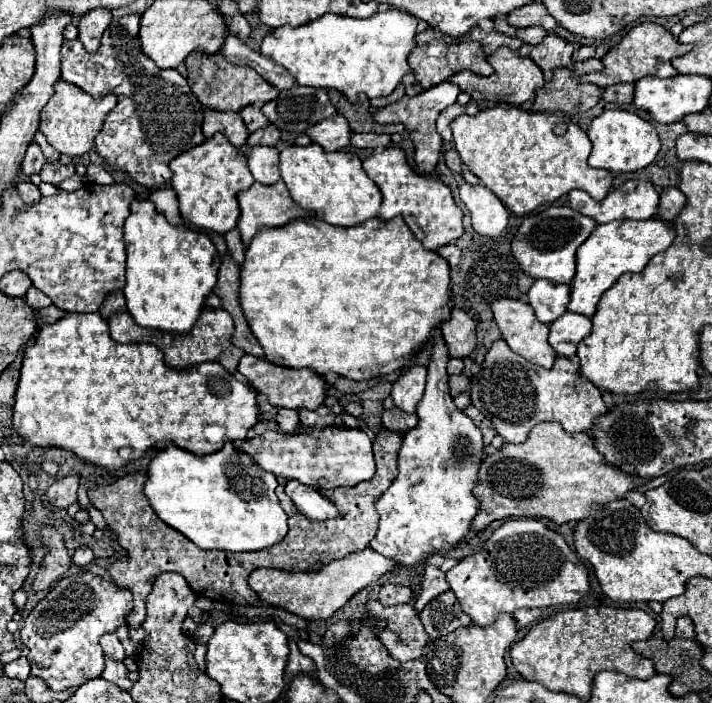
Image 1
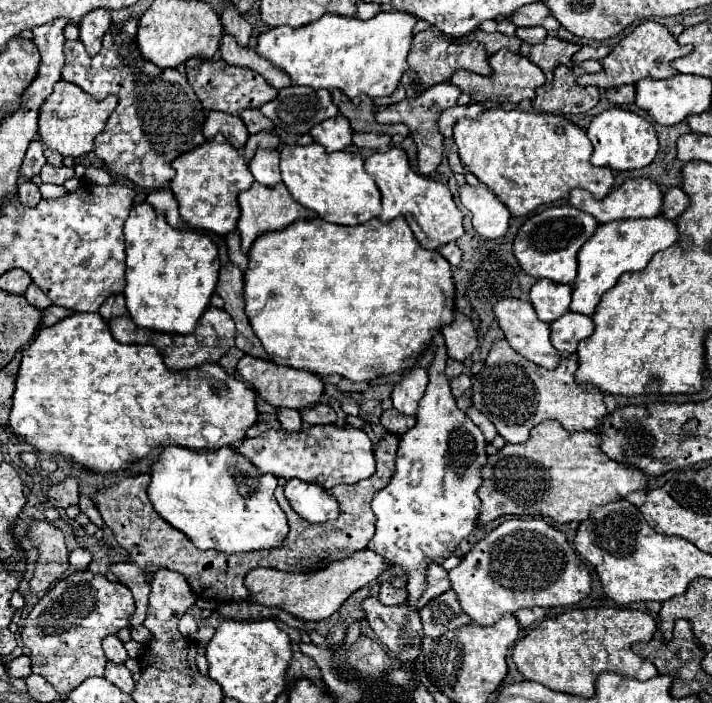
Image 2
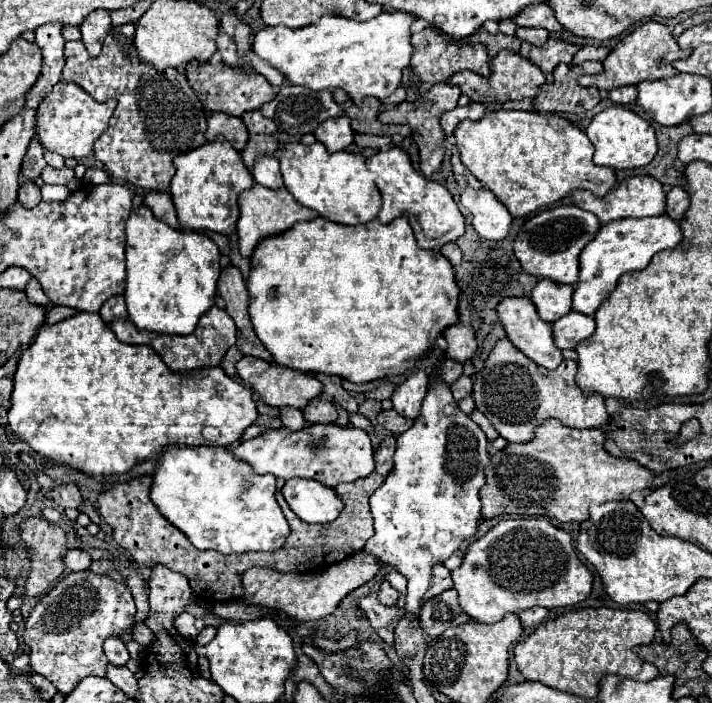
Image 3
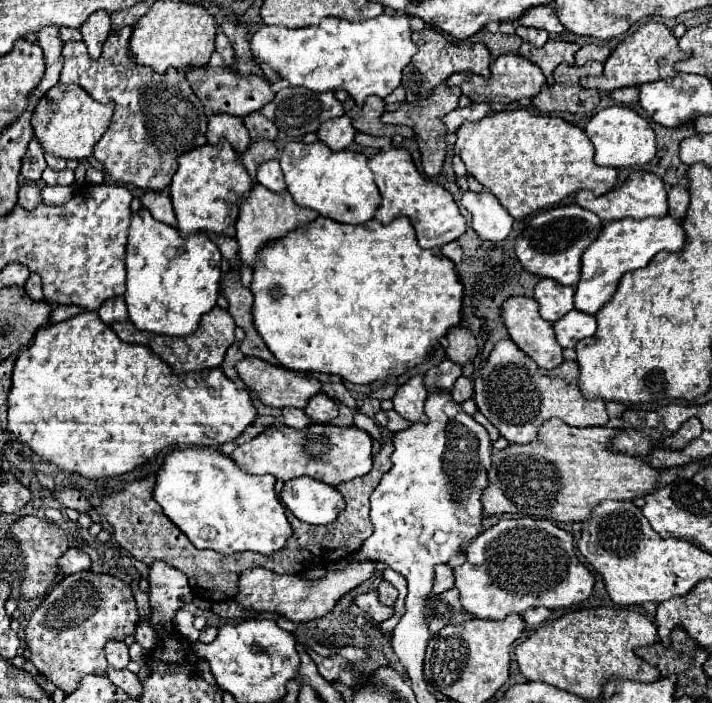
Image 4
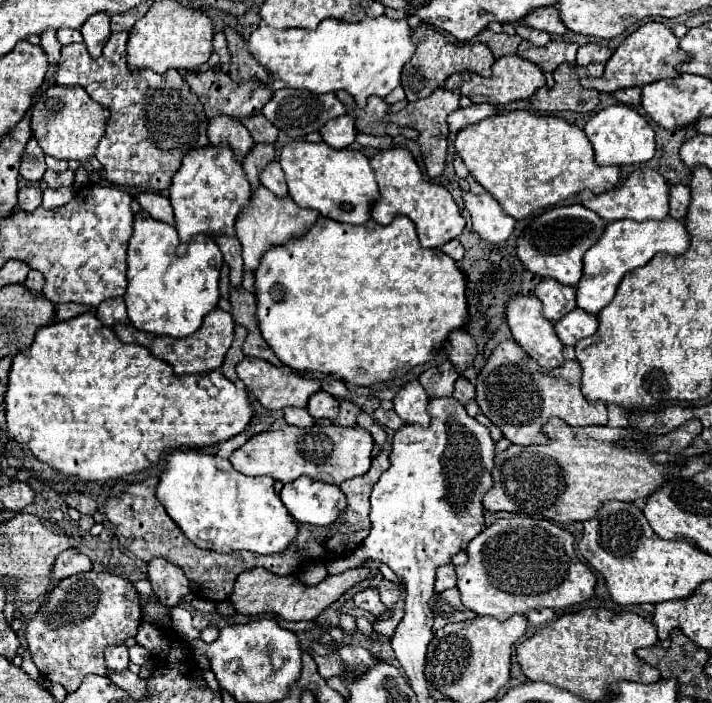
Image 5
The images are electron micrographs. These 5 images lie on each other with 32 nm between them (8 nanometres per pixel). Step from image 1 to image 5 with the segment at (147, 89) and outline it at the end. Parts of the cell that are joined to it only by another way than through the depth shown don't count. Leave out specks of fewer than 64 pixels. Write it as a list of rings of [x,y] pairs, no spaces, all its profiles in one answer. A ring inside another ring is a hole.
[[[128,30],[110,34],[98,60],[88,56],[82,42],[64,46],[56,82],[78,84],[92,100],[112,110],[108,128],[96,148],[96,158],[104,166],[106,180],[116,186],[138,186],[142,190],[162,192],[170,188],[182,156],[194,148],[208,146],[208,122],[200,100],[192,94],[178,70],[168,70],[162,76],[148,68],[132,72],[124,58],[126,42]]]

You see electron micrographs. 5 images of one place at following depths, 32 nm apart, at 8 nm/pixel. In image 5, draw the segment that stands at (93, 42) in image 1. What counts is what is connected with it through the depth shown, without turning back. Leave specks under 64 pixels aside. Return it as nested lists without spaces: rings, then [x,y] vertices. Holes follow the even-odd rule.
[[[104,12],[92,14],[84,26],[80,28],[84,36],[84,44],[88,46],[88,52],[92,58],[98,58],[102,54],[102,46],[110,36],[110,16]]]

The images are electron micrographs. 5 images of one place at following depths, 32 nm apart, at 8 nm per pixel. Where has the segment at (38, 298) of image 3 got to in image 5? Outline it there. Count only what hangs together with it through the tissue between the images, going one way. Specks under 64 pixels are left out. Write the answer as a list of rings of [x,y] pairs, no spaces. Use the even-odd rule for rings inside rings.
[[[30,270],[30,274],[28,274],[28,278],[26,278],[26,282],[24,282],[24,286],[28,286],[28,290],[32,292],[32,294],[36,294],[36,296],[40,296],[42,294],[42,284],[44,282],[44,278],[38,274],[38,272],[34,272],[34,270]]]

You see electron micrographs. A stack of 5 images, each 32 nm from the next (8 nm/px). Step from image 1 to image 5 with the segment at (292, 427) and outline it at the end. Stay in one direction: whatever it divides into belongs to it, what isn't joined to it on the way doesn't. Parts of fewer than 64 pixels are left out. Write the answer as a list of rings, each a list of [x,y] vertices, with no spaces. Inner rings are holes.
[[[284,408],[284,420],[286,420],[286,424],[298,426],[298,428],[308,428],[314,424],[314,420],[306,412],[306,408]]]

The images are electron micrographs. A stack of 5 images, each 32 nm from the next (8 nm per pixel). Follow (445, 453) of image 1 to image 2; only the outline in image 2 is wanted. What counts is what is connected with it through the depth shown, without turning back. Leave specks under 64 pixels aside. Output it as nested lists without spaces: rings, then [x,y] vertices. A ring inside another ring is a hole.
[[[440,340],[436,344],[438,350],[428,368],[428,386],[418,404],[416,426],[400,436],[396,474],[372,500],[378,522],[368,548],[408,574],[408,606],[412,608],[416,608],[416,600],[424,592],[426,568],[432,558],[448,558],[476,528],[480,512],[476,488],[480,486],[480,468],[486,462],[482,430],[456,406],[444,374],[446,346]]]

